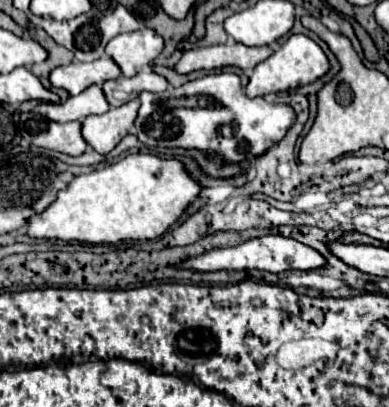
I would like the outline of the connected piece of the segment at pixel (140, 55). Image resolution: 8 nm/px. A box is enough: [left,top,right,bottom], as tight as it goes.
[105,29,163,77]

